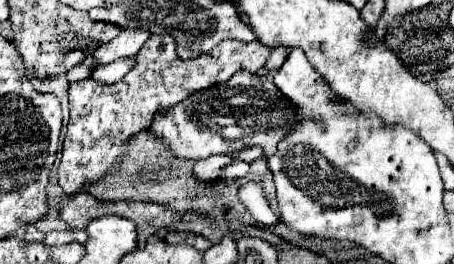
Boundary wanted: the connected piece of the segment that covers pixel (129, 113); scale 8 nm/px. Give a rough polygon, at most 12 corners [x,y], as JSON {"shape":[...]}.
{"shape":[[153,34],[119,82],[69,86],[65,194],[105,176],[157,110],[265,66],[259,40],[193,60]]}

